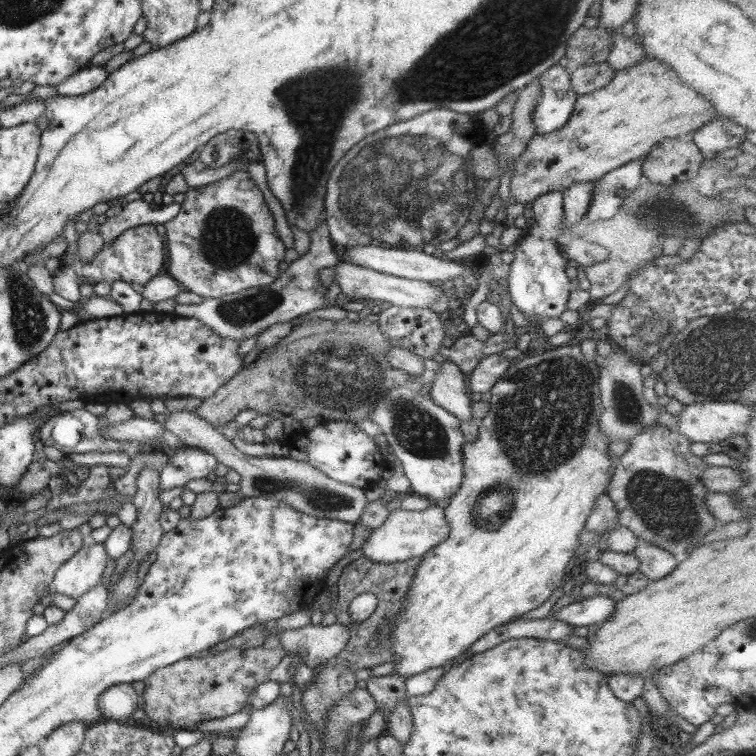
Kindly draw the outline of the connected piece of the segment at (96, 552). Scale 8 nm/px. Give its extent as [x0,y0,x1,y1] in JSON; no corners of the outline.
[52,543,108,599]

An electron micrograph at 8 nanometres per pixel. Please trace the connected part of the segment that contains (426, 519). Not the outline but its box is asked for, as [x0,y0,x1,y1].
[361,504,449,562]

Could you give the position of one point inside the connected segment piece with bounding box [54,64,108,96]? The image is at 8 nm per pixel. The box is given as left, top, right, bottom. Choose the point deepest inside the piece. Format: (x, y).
(86, 79)

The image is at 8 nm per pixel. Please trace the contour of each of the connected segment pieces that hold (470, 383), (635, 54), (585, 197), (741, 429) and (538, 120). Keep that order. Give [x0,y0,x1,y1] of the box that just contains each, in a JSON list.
[[466,354,513,393],[606,29,645,71],[562,182,594,228],[675,400,753,442],[531,64,577,135]]

